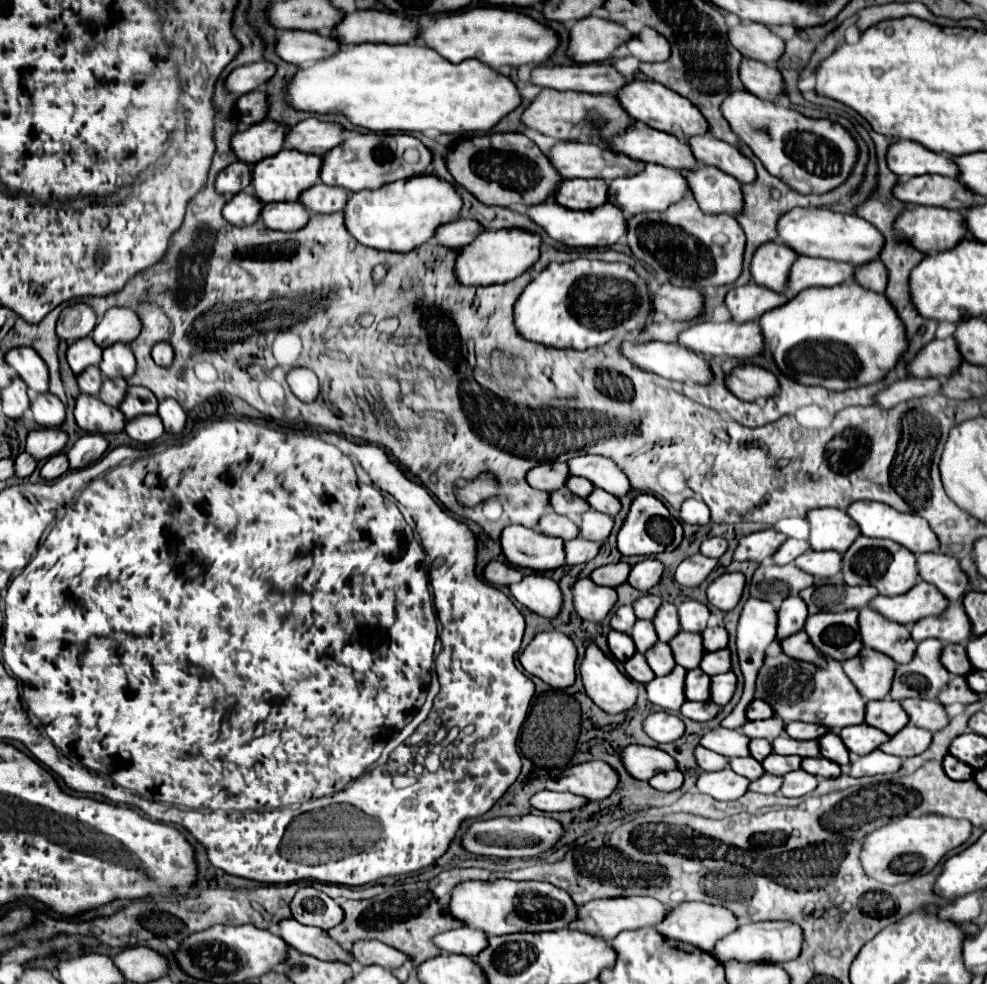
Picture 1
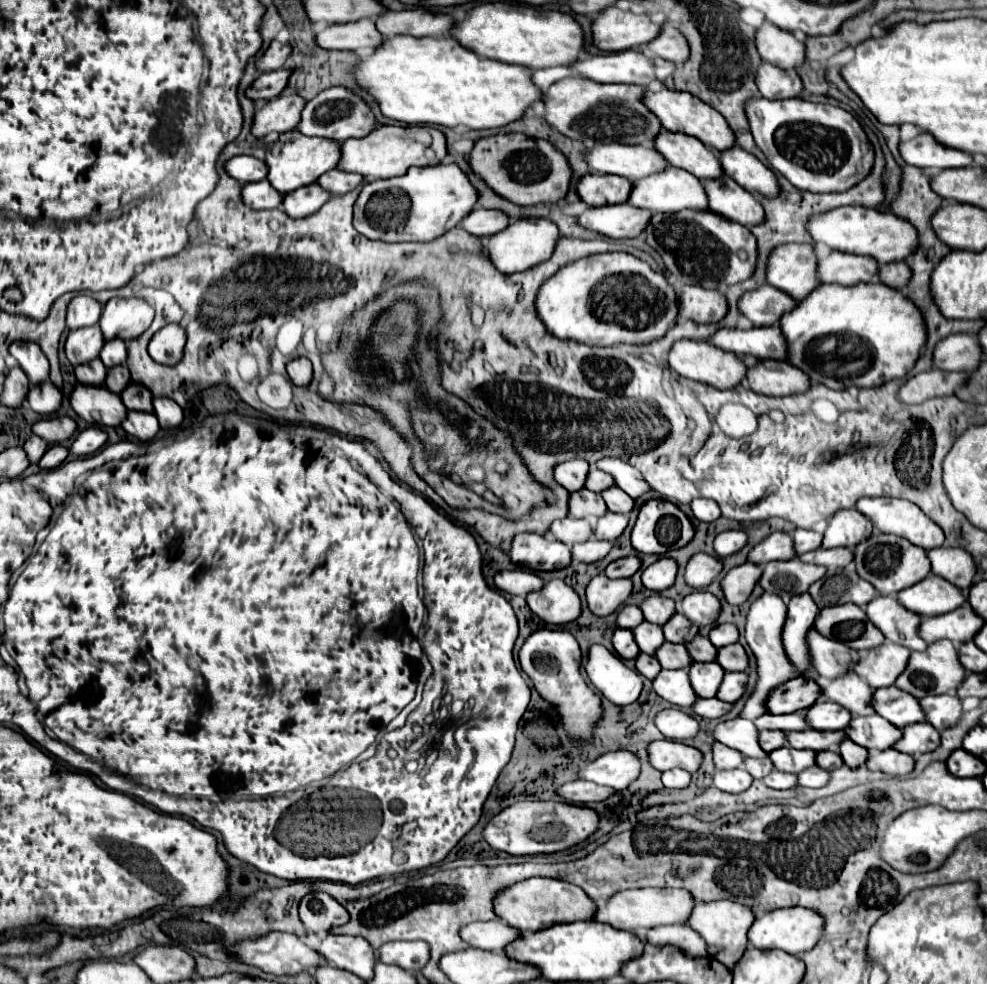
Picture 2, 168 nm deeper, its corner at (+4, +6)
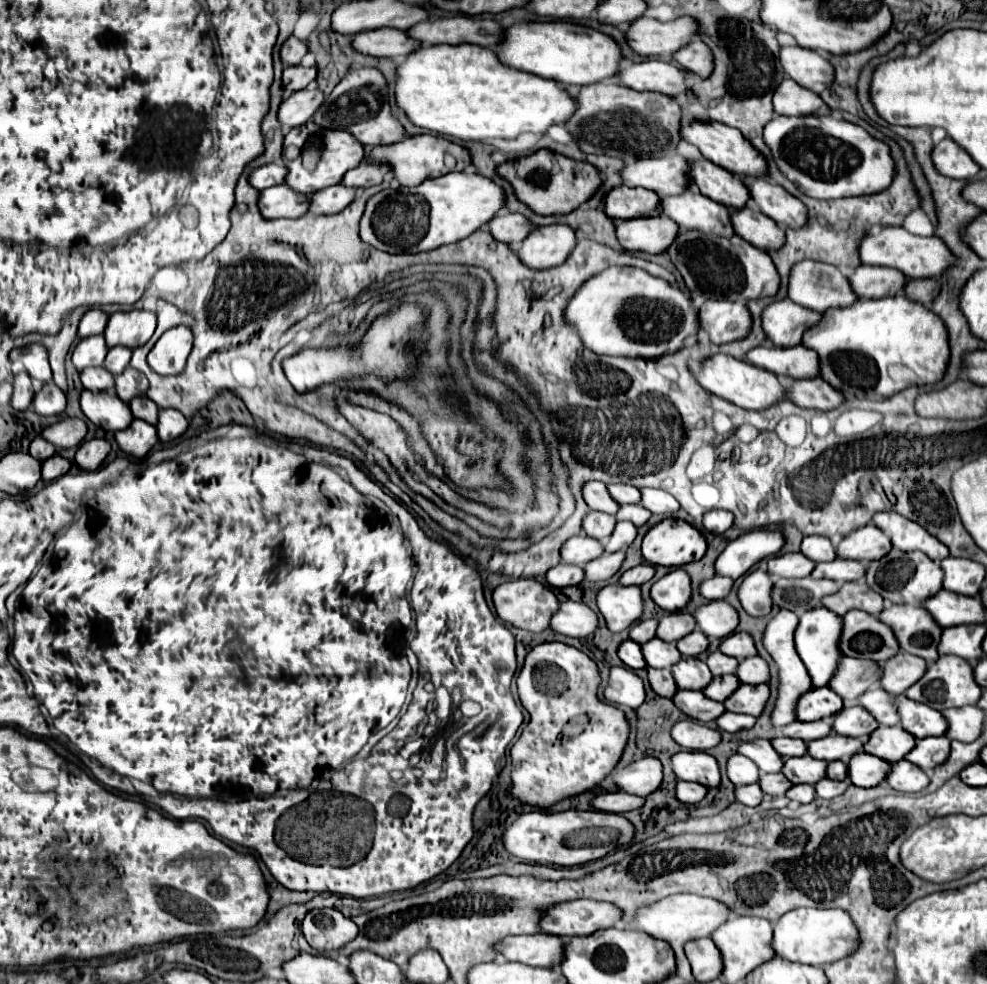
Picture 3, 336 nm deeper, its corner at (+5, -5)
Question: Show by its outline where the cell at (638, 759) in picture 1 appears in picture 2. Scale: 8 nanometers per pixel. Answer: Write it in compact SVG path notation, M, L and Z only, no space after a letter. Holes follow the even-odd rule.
M656 740L650 742L648 746L650 752L650 762L656 770L666 772L672 768L682 768L688 770L690 774L698 772L702 764L702 752L694 746L674 742L674 740Z

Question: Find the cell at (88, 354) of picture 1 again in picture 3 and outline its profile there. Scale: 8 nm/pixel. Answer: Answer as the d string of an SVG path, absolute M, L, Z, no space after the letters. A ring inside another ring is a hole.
M95 335L95 337L85 337L77 343L71 361L77 371L83 371L85 367L101 367L105 355L107 355L107 345L103 341L103 335Z

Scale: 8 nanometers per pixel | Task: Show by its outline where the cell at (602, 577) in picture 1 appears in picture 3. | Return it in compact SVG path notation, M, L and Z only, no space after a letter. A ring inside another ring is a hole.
M643 563L643 565L637 565L629 571L625 571L621 577L619 577L619 583L621 585L643 585L647 583L655 573L655 567L649 565L649 563Z

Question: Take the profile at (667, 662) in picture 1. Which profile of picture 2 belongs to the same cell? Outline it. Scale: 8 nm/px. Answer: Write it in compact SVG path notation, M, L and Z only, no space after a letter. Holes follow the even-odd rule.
M664 642L658 652L656 652L656 658L660 660L662 668L666 670L680 670L680 668L688 668L692 666L692 656L688 654L688 648L686 644L670 644L670 642Z

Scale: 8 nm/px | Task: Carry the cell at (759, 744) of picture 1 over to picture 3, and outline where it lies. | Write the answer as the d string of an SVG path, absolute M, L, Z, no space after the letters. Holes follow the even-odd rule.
M775 737L771 739L771 745L781 757L799 757L807 753L807 745L801 739L791 739L791 737Z

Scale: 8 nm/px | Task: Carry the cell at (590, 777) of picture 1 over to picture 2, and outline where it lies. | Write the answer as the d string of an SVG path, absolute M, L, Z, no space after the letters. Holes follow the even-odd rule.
M628 750L608 752L598 760L590 762L580 776L600 786L624 790L640 776L640 758Z

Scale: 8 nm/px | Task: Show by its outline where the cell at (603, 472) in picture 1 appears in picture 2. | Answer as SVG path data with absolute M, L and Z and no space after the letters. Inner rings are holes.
M602 458L596 466L604 472L612 474L616 478L616 484L624 492L628 492L628 496L632 496L632 498L640 498L652 490L648 486L648 482L644 480L644 476L634 466L624 462L622 458Z

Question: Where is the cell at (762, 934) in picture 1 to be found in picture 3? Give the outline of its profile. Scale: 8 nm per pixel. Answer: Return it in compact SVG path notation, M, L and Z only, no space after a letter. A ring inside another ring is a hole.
M795 909L785 913L773 925L773 939L771 947L775 955L805 963L805 965L825 965L837 959L847 957L851 949L857 945L857 929L853 921L841 909Z

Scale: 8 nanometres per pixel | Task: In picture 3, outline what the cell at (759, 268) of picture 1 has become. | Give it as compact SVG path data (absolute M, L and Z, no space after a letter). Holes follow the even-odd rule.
M803 259L791 267L787 297L807 309L823 313L829 307L851 305L855 293L847 285L847 277L833 265Z

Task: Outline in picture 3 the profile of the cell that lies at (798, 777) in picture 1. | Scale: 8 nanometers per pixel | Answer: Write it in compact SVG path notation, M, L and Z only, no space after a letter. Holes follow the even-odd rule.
M821 779L815 783L815 795L821 799L833 799L837 795L843 795L849 787L849 781L833 781L833 779Z

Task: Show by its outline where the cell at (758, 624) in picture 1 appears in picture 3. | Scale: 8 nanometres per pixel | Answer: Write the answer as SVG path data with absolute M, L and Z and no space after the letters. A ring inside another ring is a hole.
M781 609L769 619L769 623L765 625L765 631L763 631L763 647L773 657L775 665L777 665L777 679L779 679L779 693L777 693L775 709L771 713L773 727L783 727L783 725L795 721L795 715L791 713L791 709L795 709L795 697L801 697L803 693L807 693L807 689L811 689L811 679L807 677L807 671L803 669L803 663L799 661L799 655L795 653L795 645L793 645L793 631L795 631L797 621L799 619L795 613Z

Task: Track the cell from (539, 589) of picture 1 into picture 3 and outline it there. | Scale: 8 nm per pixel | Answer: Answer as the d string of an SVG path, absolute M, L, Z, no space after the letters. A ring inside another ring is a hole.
M563 601L559 609L551 615L549 627L555 633L569 635L569 637L585 637L595 631L597 615L585 605L575 601Z

